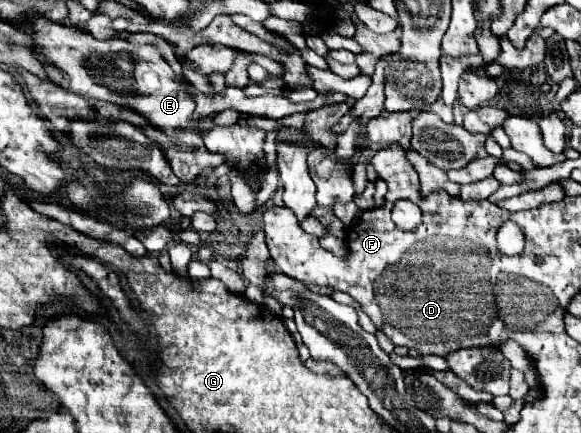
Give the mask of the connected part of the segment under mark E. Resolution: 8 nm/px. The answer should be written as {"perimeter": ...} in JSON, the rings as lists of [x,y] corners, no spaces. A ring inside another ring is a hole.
{"perimeter":[[[34,16],[34,20],[28,22],[30,30],[34,32],[38,54],[42,56],[42,62],[46,62],[46,70],[54,84],[90,100],[104,100],[122,108],[128,106],[166,136],[180,132],[180,126],[190,130],[192,126],[198,126],[198,134],[204,136],[212,126],[216,126],[214,118],[218,114],[208,114],[194,120],[196,102],[188,92],[192,84],[170,68],[154,44],[134,46],[126,38],[112,38],[102,42],[92,34],[76,30],[70,22],[60,24],[42,16]]]}

